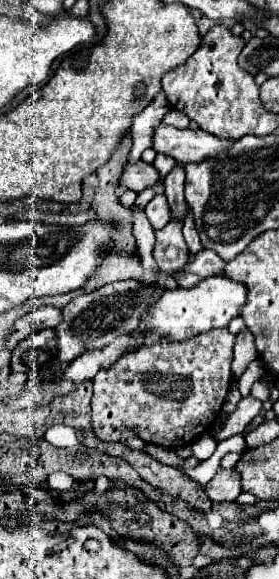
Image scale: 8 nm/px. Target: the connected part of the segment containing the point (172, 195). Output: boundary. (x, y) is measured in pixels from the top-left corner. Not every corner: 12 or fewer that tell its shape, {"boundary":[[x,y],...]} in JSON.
{"boundary":[[180,163],[164,179],[172,215],[184,217],[184,167]]}

